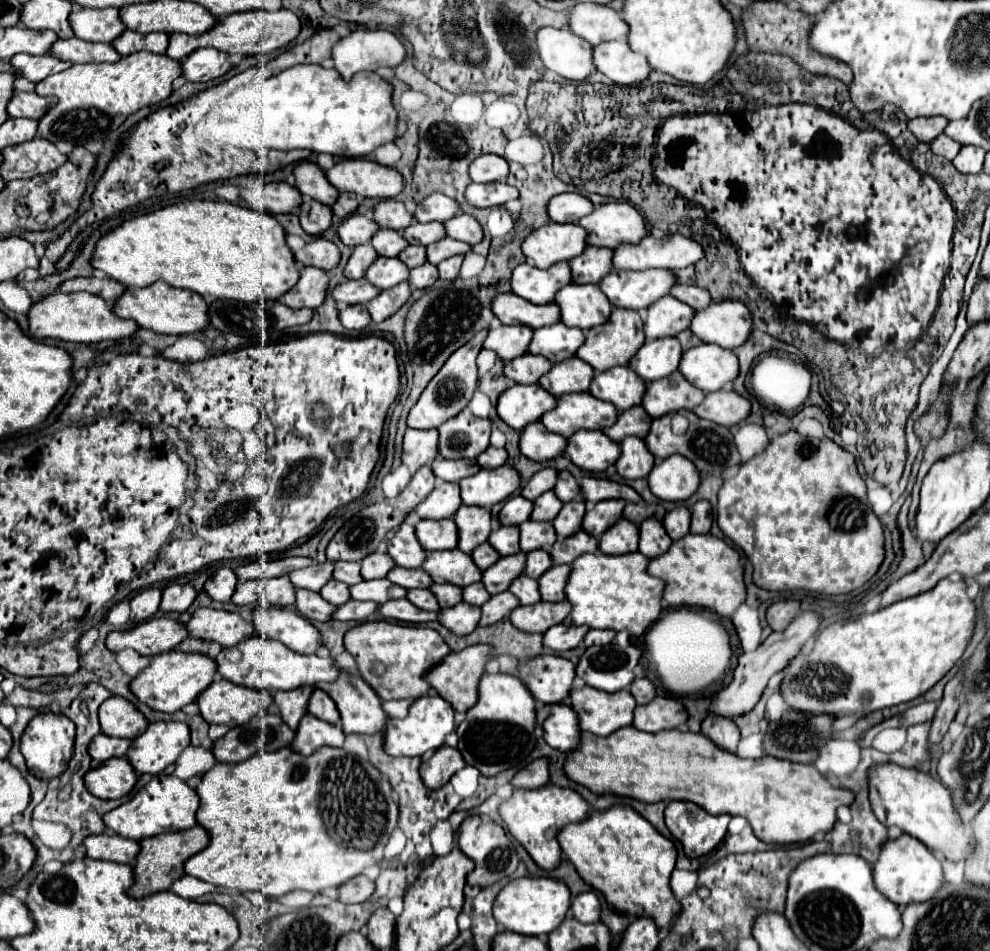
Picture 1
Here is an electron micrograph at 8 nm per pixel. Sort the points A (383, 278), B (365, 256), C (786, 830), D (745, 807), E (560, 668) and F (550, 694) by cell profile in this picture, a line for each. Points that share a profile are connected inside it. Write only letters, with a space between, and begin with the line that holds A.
A
B
C D
E F

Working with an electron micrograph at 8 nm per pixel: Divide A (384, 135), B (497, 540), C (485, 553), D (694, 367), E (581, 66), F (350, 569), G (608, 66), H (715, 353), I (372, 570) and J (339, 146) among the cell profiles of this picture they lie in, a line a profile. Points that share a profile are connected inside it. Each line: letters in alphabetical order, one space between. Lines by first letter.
A J
B
C
D H
E
F
G
I

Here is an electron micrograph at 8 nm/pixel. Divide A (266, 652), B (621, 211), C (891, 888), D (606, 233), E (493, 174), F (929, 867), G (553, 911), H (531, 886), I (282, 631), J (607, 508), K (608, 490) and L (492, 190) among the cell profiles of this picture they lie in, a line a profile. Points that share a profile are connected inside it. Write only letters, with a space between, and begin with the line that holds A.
A
B D
C F
E
G H
I
J
K
L

